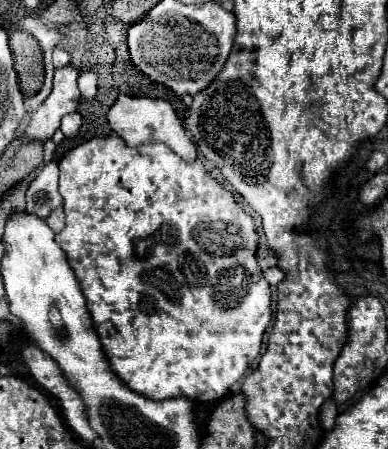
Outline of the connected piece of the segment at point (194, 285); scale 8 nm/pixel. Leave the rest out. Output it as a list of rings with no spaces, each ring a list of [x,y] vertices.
[[[118,135],[108,137],[92,137],[74,149],[70,149],[60,167],[60,195],[64,199],[66,227],[56,235],[56,243],[64,249],[70,259],[70,267],[80,281],[82,293],[88,301],[88,309],[96,323],[96,331],[104,345],[104,353],[110,361],[112,371],[134,391],[152,397],[154,401],[162,401],[168,397],[188,397],[192,401],[220,401],[228,395],[228,389],[240,381],[250,365],[250,361],[260,353],[262,337],[272,319],[272,293],[268,281],[262,277],[262,269],[256,263],[258,235],[254,231],[254,221],[248,217],[244,207],[236,203],[230,191],[222,189],[222,185],[212,179],[204,167],[204,157],[198,157],[194,163],[186,163],[180,159],[168,145],[164,143],[146,143],[138,147],[128,147]]]

